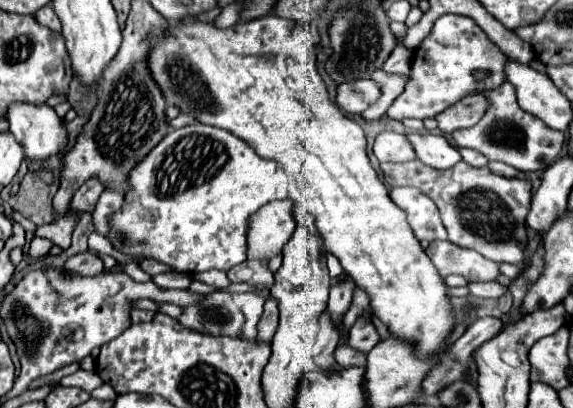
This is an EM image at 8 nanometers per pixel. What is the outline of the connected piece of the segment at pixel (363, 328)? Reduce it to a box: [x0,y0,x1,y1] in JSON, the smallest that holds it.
[349,319,379,353]

